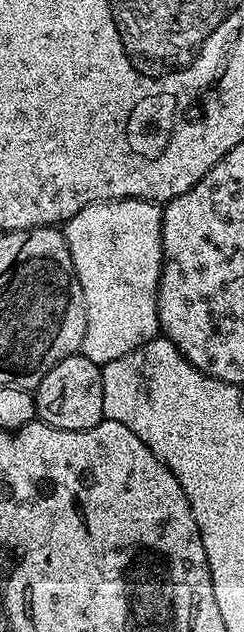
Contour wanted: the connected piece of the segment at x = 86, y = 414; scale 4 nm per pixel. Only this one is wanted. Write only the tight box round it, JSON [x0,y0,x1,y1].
[33,355,104,431]

